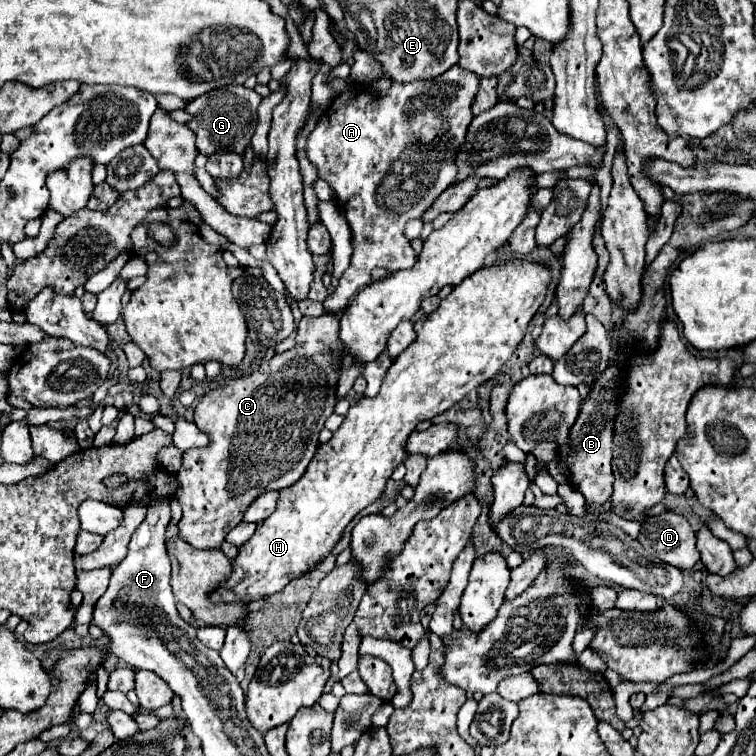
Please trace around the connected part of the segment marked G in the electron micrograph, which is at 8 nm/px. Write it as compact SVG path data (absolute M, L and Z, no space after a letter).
M240 84L216 88L214 92L208 92L190 100L184 106L184 110L192 114L192 120L186 126L196 134L198 152L204 156L214 156L218 152L238 152L244 156L258 124L260 102L262 102L262 96L256 90L248 90Z

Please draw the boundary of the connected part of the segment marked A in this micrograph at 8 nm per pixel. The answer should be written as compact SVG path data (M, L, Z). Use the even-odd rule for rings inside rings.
M452 66L448 72L434 80L416 80L408 84L392 84L386 98L372 98L370 92L358 90L338 94L330 108L322 114L316 128L306 142L306 156L318 168L318 178L326 180L336 200L342 200L346 220L352 230L352 256L350 266L342 274L336 292L324 300L324 308L334 314L344 310L350 298L372 282L374 268L386 268L388 272L412 268L416 264L416 252L410 240L404 236L404 226L410 220L422 218L434 200L452 184L458 176L454 168L454 156L466 138L466 128L472 120L472 102L478 94L478 76L466 72L460 66ZM444 140L460 140L456 148L448 148Z

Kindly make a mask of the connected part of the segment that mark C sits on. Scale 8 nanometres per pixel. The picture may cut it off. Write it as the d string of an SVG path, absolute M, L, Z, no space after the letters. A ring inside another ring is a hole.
M330 314L318 318L304 316L292 350L274 354L274 358L262 362L250 376L224 380L200 400L194 412L194 422L206 436L210 436L210 444L200 450L186 450L182 456L182 468L178 470L180 488L176 492L176 500L184 512L178 522L178 536L182 540L200 550L220 548L226 534L242 520L246 508L262 492L282 490L300 480L316 454L318 434L324 428L326 418L334 412L338 372L330 364L340 352L342 342L338 338L338 320Z

